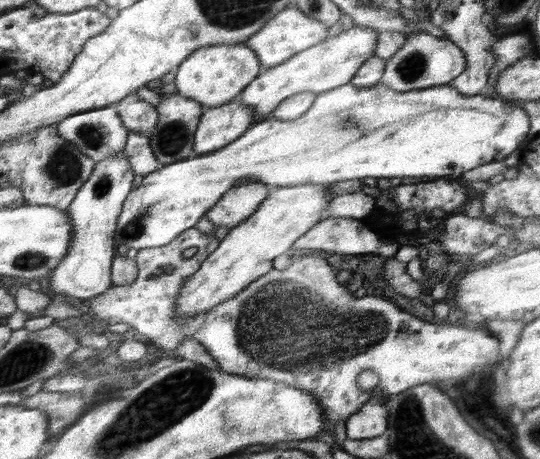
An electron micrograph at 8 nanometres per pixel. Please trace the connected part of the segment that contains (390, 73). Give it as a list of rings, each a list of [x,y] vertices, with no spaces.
[[[420,31],[408,36],[405,44],[387,59],[382,82],[394,91],[412,91],[448,84],[466,68],[464,52],[454,42]]]

